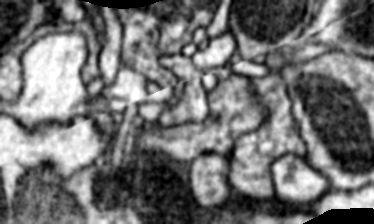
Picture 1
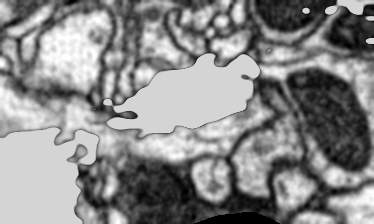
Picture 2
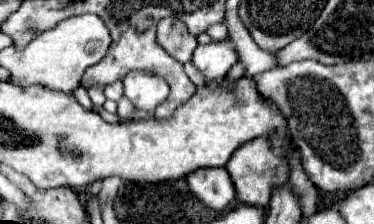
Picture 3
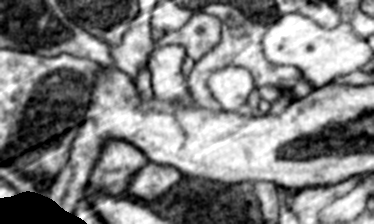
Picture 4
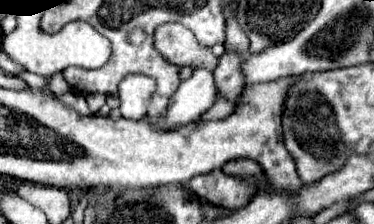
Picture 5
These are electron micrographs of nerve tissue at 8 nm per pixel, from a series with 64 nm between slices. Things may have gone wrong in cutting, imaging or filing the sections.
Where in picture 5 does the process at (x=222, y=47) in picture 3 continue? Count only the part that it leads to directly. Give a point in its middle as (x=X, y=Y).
(x=195, y=96)

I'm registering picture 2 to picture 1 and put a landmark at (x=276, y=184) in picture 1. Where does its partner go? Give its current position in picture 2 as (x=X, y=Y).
(x=271, y=183)

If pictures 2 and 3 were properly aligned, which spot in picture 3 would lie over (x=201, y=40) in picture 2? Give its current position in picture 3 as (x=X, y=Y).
(x=192, y=48)

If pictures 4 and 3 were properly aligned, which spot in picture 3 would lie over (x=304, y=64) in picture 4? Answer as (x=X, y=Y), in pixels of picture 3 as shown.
(x=73, y=64)

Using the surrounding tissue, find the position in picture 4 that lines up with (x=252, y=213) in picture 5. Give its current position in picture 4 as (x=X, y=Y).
(x=109, y=200)

